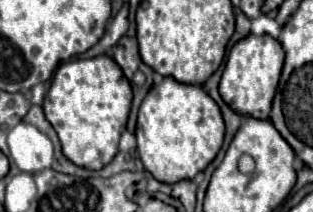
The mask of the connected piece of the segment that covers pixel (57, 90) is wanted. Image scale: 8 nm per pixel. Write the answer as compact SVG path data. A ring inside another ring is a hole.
M107 57L71 59L57 67L51 87L43 99L45 119L57 131L63 155L77 167L99 171L117 155L121 131L127 125L131 109L131 85L117 63Z

